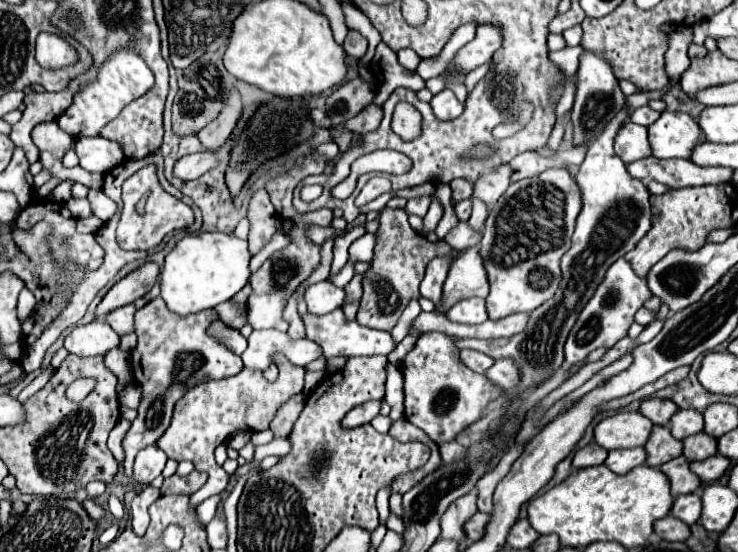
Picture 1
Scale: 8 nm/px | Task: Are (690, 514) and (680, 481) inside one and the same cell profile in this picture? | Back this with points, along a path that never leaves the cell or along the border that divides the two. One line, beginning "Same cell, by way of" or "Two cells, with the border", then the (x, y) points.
Two cells, with the border (674, 499), (685, 494), (699, 493)

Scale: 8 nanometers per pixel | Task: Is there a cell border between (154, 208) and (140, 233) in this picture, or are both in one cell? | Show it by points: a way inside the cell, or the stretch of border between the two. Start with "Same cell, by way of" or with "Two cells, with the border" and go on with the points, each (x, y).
Same cell, by way of (151, 221)

